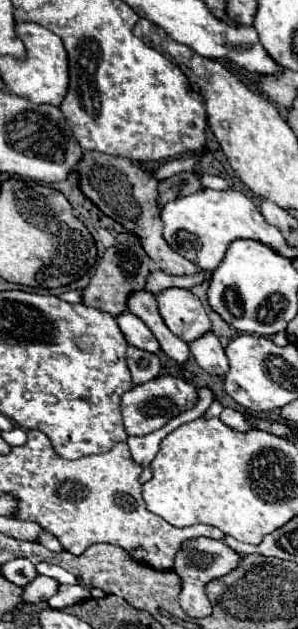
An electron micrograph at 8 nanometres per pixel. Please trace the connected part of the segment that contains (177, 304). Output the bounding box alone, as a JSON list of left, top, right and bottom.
[156,288,212,342]

